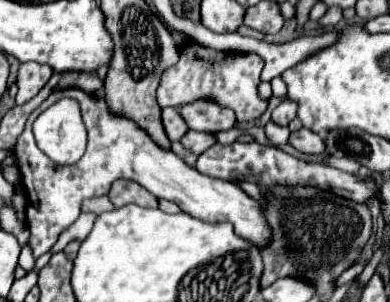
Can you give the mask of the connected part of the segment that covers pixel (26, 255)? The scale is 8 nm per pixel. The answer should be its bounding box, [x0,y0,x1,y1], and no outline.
[18,243,35,272]

